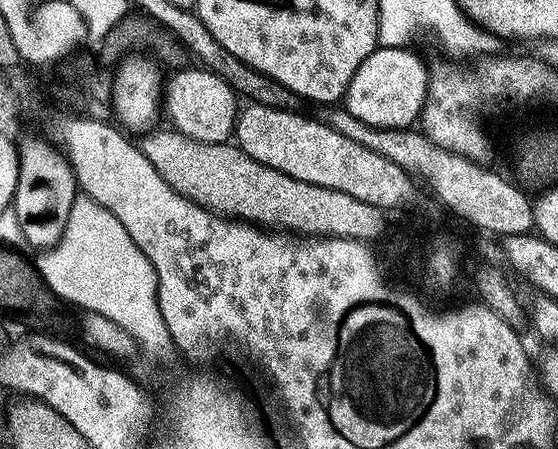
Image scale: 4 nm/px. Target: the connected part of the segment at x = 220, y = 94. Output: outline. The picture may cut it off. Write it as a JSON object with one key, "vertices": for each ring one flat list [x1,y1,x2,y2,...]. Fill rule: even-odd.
{"vertices":[[204,66,173,71,170,76,162,88,162,108,166,120,172,123,169,125,186,138,194,138,198,142,225,143,236,127,238,93,235,89]]}

